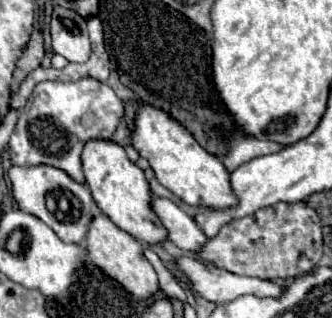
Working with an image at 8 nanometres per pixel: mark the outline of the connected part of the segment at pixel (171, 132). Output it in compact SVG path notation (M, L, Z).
M143 104L137 114L137 130L131 136L131 144L139 150L143 158L149 160L155 170L157 180L169 188L179 200L197 208L215 208L225 210L237 204L237 196L233 194L229 172L223 162L201 148L179 122L171 122L163 110L155 110L155 106Z

